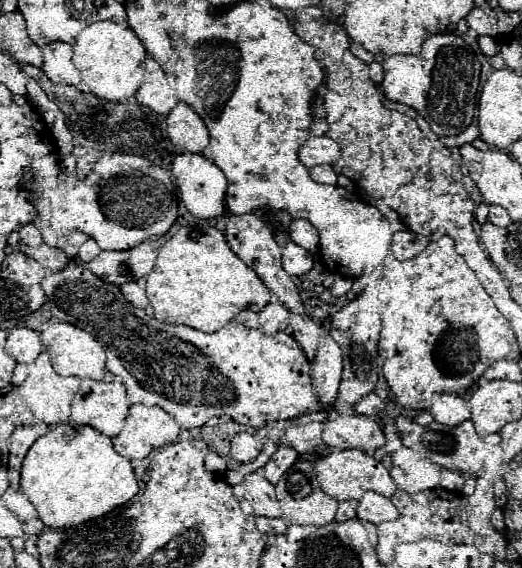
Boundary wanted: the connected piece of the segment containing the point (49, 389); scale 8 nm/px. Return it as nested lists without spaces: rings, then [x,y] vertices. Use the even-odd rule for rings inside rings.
[[[42,351],[40,357],[28,365],[28,377],[22,383],[20,393],[38,421],[54,425],[70,417],[70,405],[78,385],[78,377],[56,375],[48,353]]]

